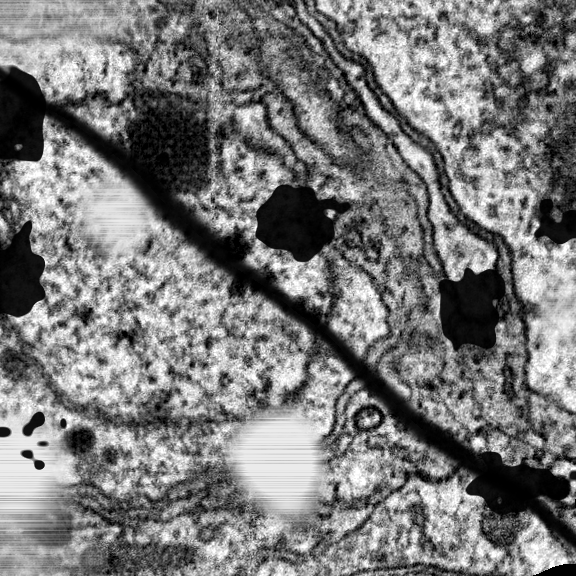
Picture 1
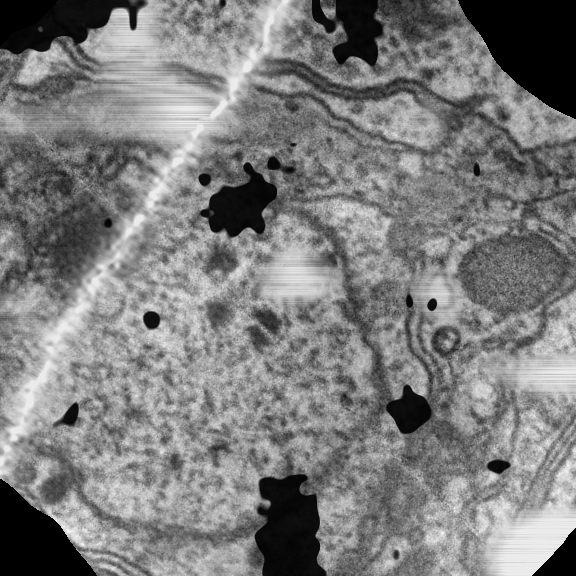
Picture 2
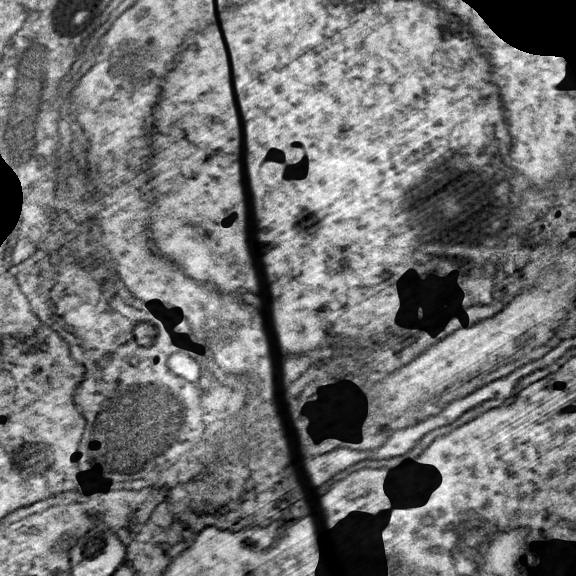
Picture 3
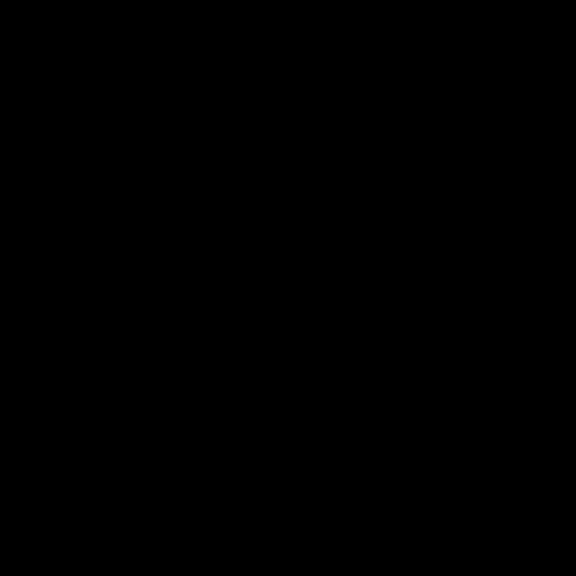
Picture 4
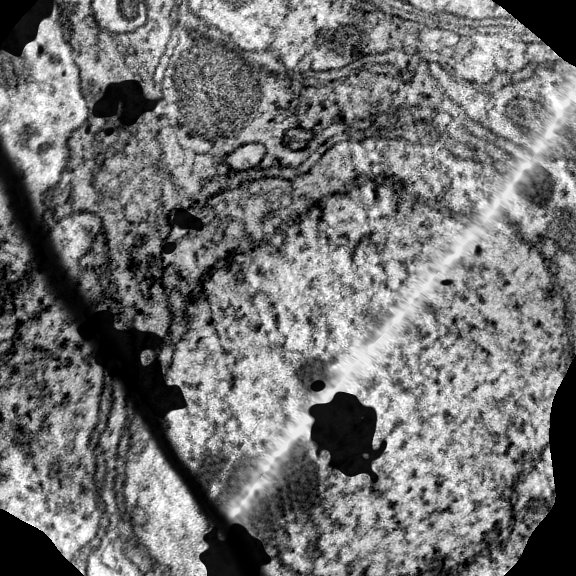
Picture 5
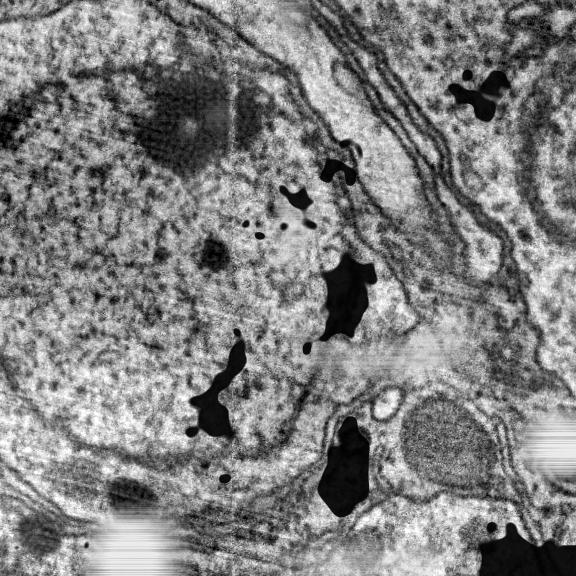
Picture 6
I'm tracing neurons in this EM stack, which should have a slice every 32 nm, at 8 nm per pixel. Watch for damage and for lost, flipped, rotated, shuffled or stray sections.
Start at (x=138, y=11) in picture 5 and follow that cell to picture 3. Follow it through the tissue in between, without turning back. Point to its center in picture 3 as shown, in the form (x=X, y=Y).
(x=96, y=555)

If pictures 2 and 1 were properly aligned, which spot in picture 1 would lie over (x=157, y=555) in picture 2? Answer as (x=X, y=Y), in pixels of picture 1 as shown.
(x=5, y=370)

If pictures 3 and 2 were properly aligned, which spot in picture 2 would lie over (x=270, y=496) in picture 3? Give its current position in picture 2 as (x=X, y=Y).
(x=457, y=137)

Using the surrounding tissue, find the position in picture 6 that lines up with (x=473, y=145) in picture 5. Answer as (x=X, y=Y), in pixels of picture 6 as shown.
(x=204, y=524)

